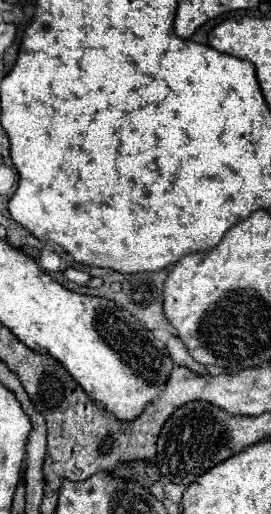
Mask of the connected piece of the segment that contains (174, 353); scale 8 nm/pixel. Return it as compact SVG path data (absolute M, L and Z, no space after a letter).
M171 337L171 339L169 339L169 343L167 343L167 351L169 351L169 355L171 355L171 359L173 359L175 365L187 367L187 369L191 369L191 371L197 373L197 375L209 377L207 369L205 369L201 363L197 363L197 361L187 353L187 349L183 347L183 343L181 343L177 337Z

